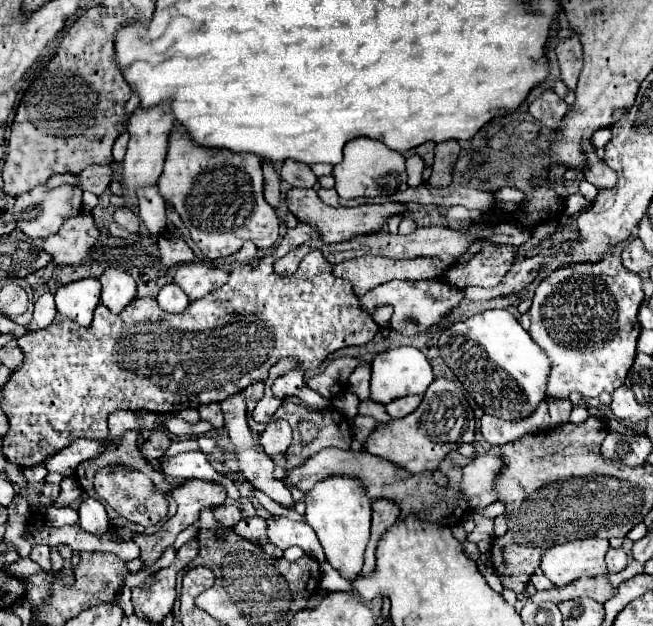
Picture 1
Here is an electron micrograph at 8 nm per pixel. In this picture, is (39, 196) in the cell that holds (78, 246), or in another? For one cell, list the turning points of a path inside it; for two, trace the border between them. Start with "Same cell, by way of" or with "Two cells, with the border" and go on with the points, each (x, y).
Two cells, with the border (44, 238), (58, 233), (63, 223), (69, 217), (76, 217), (84, 212)

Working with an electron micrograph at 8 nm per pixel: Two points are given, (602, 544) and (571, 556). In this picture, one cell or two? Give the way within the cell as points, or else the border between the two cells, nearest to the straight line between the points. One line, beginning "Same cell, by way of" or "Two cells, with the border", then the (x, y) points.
Same cell, by way of (587, 553)

